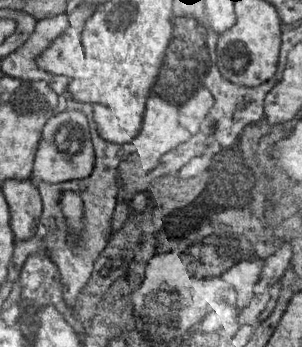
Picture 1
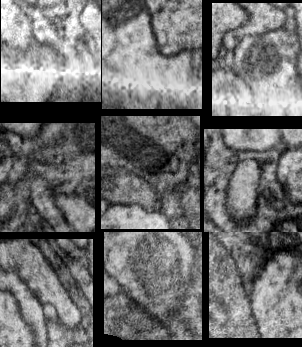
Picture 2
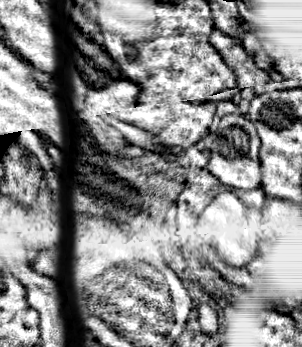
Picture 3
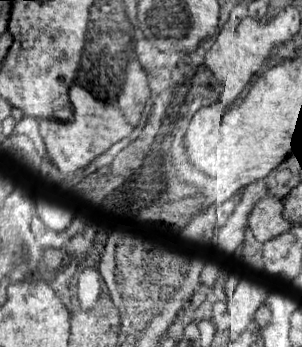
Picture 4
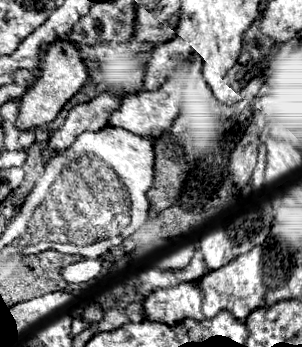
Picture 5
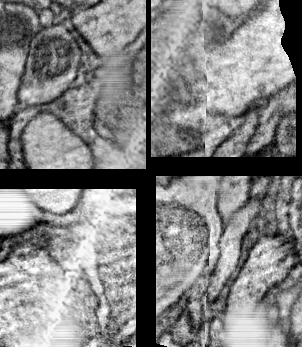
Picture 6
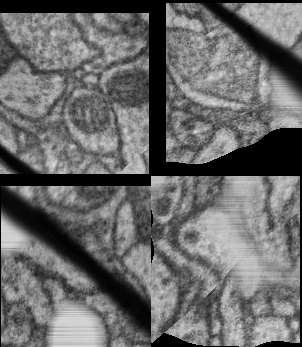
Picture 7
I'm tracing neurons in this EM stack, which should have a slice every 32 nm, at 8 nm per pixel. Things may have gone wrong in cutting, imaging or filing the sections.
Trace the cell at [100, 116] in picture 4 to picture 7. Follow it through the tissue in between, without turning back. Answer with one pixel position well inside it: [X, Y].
[24, 90]

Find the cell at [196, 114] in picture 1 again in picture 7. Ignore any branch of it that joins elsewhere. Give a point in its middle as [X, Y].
[126, 229]

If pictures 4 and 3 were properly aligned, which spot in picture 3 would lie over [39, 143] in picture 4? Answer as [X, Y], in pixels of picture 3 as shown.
[213, 120]

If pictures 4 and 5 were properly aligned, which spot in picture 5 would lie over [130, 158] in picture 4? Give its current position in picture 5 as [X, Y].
[246, 154]

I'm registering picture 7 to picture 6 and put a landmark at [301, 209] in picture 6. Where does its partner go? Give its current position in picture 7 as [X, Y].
[165, 191]

